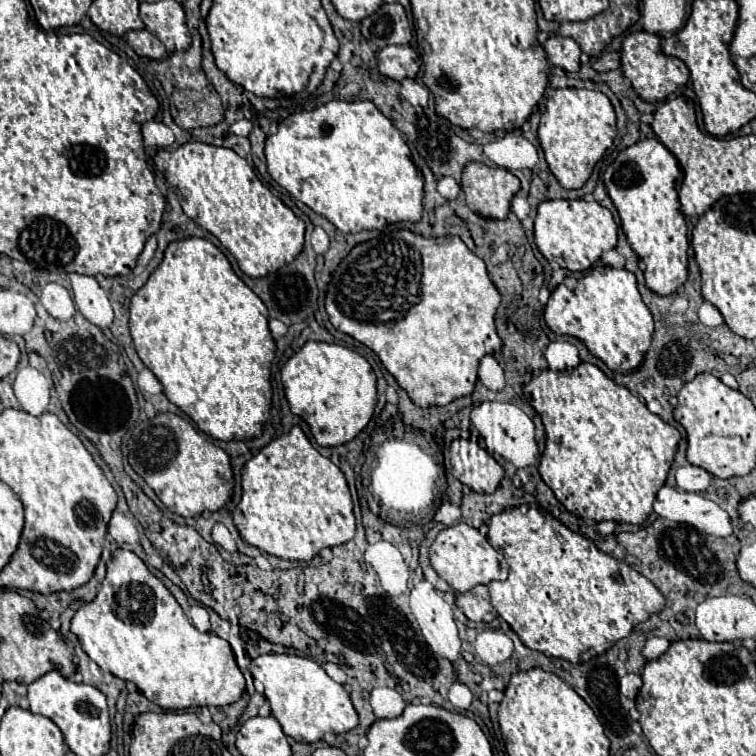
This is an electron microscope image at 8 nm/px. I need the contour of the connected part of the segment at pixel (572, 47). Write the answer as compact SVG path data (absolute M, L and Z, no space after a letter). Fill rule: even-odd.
M550 36L544 42L544 50L548 56L548 62L556 68L562 68L564 72L578 72L580 68L580 46L576 44L574 38L564 38L564 36Z

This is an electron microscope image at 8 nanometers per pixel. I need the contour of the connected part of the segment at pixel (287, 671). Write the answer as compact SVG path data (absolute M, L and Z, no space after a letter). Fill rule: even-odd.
M266 654L252 660L250 672L264 682L264 696L272 706L272 716L280 722L284 734L296 742L318 742L326 732L344 734L358 726L358 714L348 692L318 662L296 654Z

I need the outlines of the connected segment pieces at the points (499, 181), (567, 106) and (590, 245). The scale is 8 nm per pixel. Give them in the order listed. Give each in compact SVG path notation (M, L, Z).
M470 162L462 174L462 190L474 214L504 220L510 214L514 194L520 190L520 180L504 168Z
M586 88L554 90L546 98L546 112L540 118L538 140L546 154L550 172L564 188L582 188L596 162L612 146L616 136L616 114L606 94Z
M546 200L538 206L534 220L536 246L548 262L556 262L570 272L588 270L604 252L612 250L618 242L618 226L612 212L598 202L586 200Z

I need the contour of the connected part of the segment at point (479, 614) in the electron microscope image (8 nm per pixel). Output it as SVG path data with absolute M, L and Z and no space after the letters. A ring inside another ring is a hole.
M476 586L464 594L458 594L456 606L466 614L466 618L474 622L492 622L498 616L498 612L490 604L486 586Z

